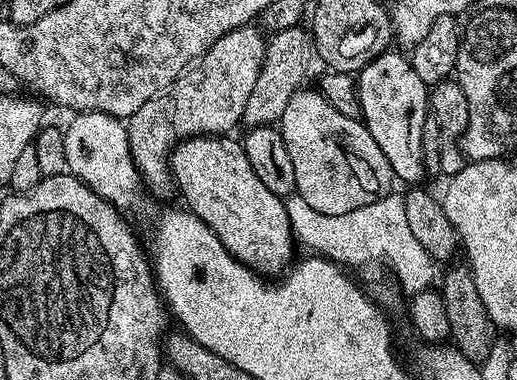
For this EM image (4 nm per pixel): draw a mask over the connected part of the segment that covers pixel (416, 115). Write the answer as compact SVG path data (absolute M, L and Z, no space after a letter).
M394 51L382 52L372 62L368 62L368 66L364 66L361 72L357 73L356 87L362 111L360 119L366 125L368 134L376 138L376 146L380 146L380 150L386 152L395 177L401 183L403 180L406 186L418 186L423 183L422 179L427 179L428 176L424 162L424 122L428 115L428 86L420 82L416 70L412 70L409 59Z

